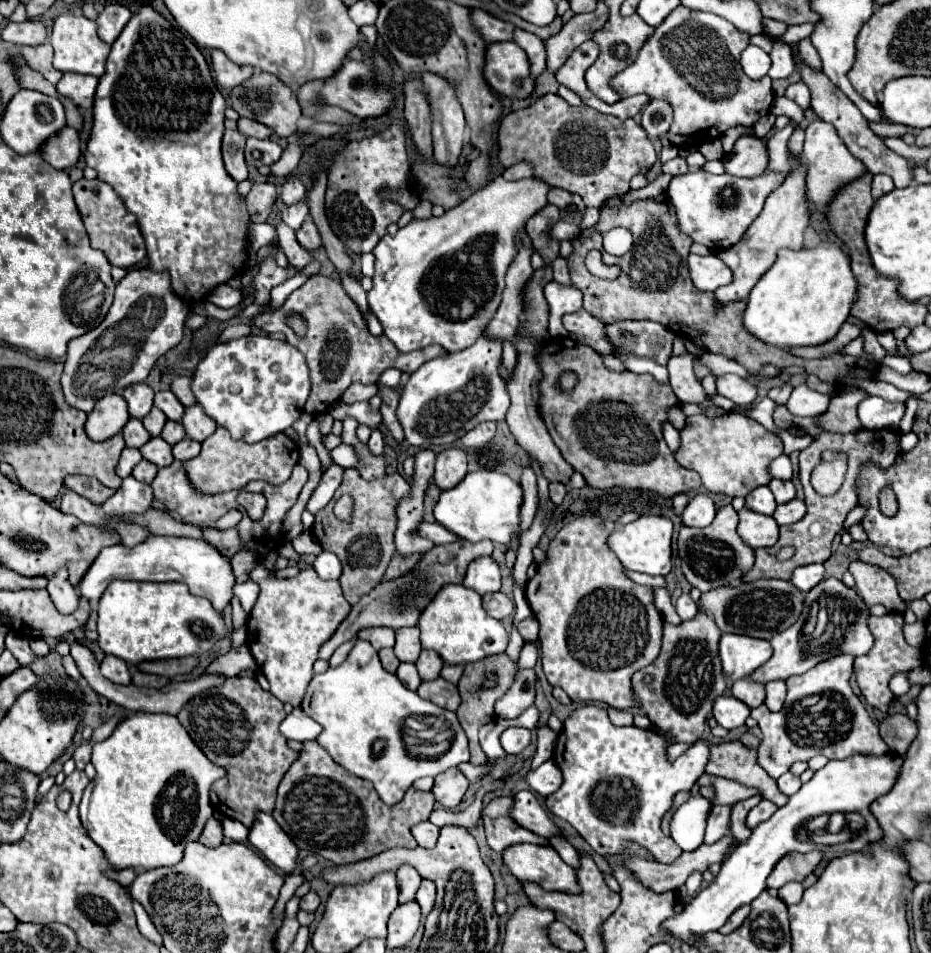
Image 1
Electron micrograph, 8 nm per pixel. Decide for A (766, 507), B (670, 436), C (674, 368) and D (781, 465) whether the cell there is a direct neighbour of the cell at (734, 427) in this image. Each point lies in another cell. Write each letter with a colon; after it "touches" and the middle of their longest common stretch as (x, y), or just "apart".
A: touches (756, 487)
B: touches (679, 441)
C: touches (713, 415)
D: touches (770, 463)

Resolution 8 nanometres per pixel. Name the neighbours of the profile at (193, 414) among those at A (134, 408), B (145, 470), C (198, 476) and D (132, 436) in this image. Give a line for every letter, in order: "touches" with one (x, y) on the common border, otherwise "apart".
A: apart
B: apart
C: touches (209, 435)
D: apart

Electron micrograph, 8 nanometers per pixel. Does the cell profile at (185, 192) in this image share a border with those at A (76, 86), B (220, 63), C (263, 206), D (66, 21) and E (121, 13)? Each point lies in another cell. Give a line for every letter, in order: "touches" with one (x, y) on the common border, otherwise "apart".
A: touches (95, 92)
B: touches (214, 78)
C: touches (248, 210)
D: touches (106, 61)
E: touches (123, 29)

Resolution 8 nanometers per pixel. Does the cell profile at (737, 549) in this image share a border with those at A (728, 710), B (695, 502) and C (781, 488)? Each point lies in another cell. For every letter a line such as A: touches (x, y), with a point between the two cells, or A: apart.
A: apart
B: touches (705, 526)
C: apart

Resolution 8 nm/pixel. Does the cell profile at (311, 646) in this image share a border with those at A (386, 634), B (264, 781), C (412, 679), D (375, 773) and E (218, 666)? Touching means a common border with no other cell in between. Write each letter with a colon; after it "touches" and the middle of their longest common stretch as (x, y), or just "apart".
A: apart
B: touches (276, 697)
C: apart
D: touches (305, 690)
E: touches (252, 654)

